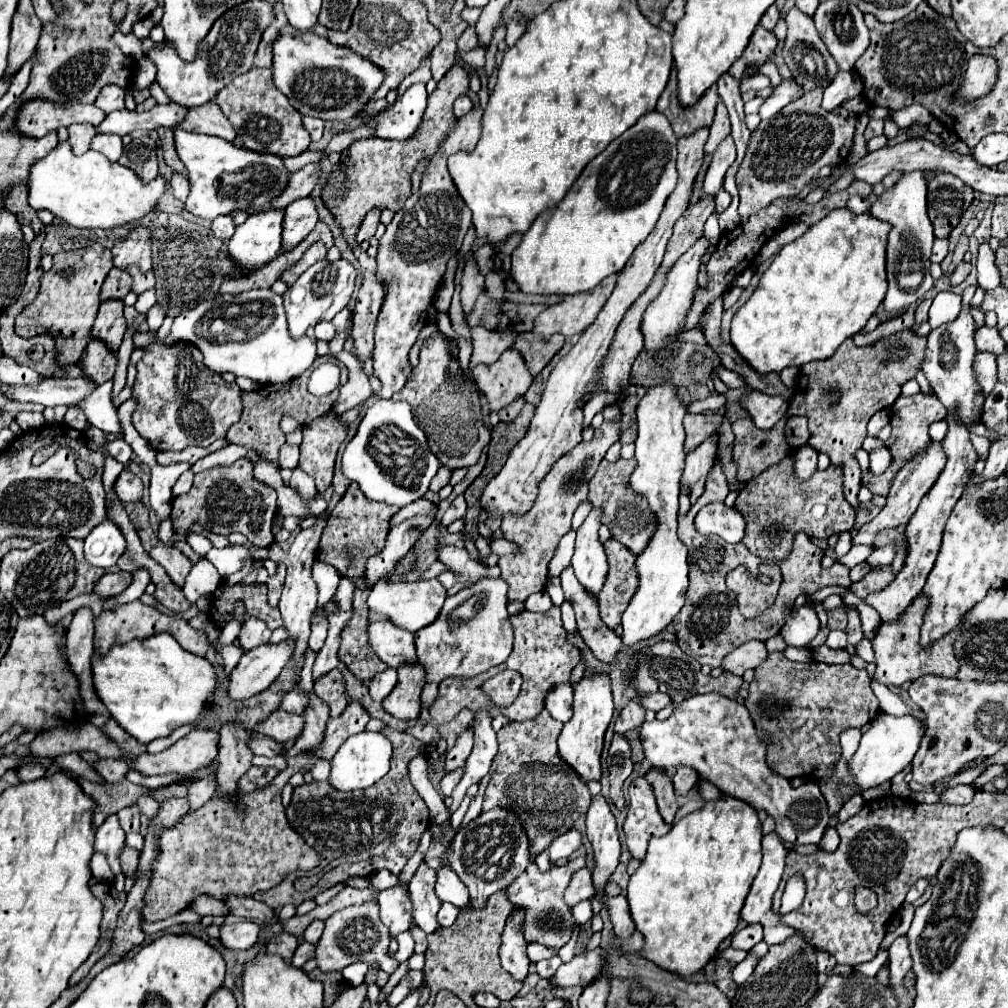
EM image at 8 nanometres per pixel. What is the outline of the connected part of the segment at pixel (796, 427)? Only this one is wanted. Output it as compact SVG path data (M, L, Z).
M788 417L788 423L786 423L786 439L790 443L792 449L798 449L802 445L808 443L810 439L810 433L808 433L808 425L806 425L806 417Z

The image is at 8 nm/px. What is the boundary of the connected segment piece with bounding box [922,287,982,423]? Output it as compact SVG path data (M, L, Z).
M966 289L962 295L962 313L958 315L958 319L930 331L928 335L928 345L926 345L926 355L924 355L924 363L922 363L922 371L926 375L926 379L930 381L934 393L938 395L938 399L944 403L944 407L952 409L954 405L960 407L960 417L966 423L972 423L978 415L976 409L982 409L982 397L980 401L976 399L978 393L978 385L974 381L974 373L972 373L972 359L976 353L976 345L974 345L974 319L968 313L970 309L970 299L974 295L976 289Z

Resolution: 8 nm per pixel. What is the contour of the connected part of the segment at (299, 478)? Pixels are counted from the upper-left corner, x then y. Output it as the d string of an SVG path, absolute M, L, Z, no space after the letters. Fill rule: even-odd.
M298 467L294 469L294 475L290 479L290 487L300 493L302 501L306 501L306 503L312 501L312 497L314 497L314 481L302 469L298 469Z

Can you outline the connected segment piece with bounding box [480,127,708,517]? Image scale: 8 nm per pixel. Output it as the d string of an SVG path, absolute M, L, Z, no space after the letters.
M708 127L696 129L694 133L678 139L678 163L676 165L678 165L680 179L678 179L676 189L666 199L664 211L662 211L654 231L646 237L646 241L642 241L642 245L638 245L638 249L634 249L630 261L626 263L626 267L622 269L622 273L616 281L612 295L608 297L606 305L602 307L602 311L598 313L594 323L584 329L578 343L574 343L572 349L568 351L568 355L562 357L560 363L556 363L556 367L552 369L548 383L546 383L546 389L542 393L542 401L536 407L536 413L532 417L532 423L528 427L526 437L516 443L516 447L510 451L510 457L504 463L502 471L498 475L494 475L490 479L490 483L486 485L486 489L482 491L480 505L486 507L486 511L488 511L486 517L490 517L494 513L500 513L500 515L506 515L506 513L522 515L522 513L526 513L536 499L538 483L542 481L542 477L546 475L550 465L582 441L582 435L580 435L582 433L582 411L576 411L576 403L580 401L584 391L590 387L590 383L594 383L596 371L598 371L598 367L600 367L600 363L602 363L602 359L604 359L604 355L606 355L606 351L612 343L614 331L616 331L618 323L622 321L624 313L636 301L636 297L650 285L656 269L662 263L666 243L672 235L672 227L684 215L684 211L688 209L692 185L694 185L696 173L698 173L698 169L704 161L706 139L708 139Z

